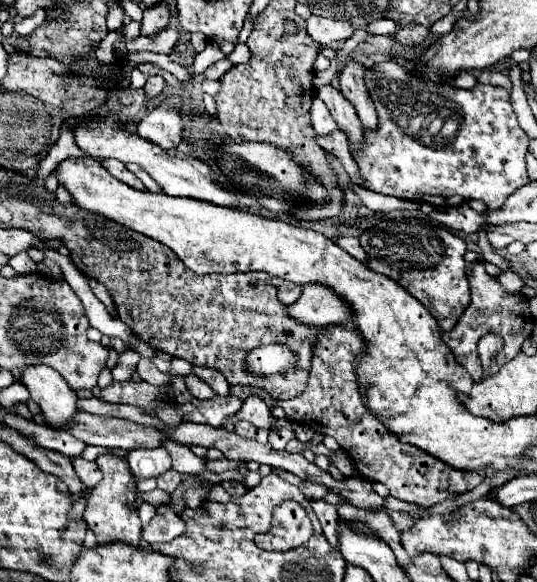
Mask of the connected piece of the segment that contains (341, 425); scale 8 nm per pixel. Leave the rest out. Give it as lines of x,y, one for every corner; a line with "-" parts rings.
337,324
327,326
323,336
319,336
319,344
315,344
315,358
307,388
291,400
279,400
279,406
287,412
287,418
299,424
307,424
317,434
333,436
339,446
351,454
361,478
387,484
389,494
399,500
415,502
427,508
479,486
485,478
483,474
457,470
443,460
437,460
429,452
401,442
393,432
387,430
387,426
383,426
381,420
375,420
375,416
363,404
361,386
357,386
359,380
355,366
363,354
365,344
359,334
347,332

